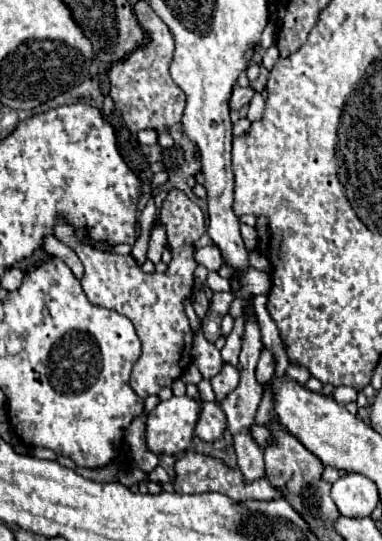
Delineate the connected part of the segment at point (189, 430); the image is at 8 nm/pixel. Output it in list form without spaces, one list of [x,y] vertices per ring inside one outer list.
[[[188,395],[160,401],[160,405],[148,413],[146,443],[156,455],[184,453],[194,437],[194,427],[200,415],[200,401]]]

